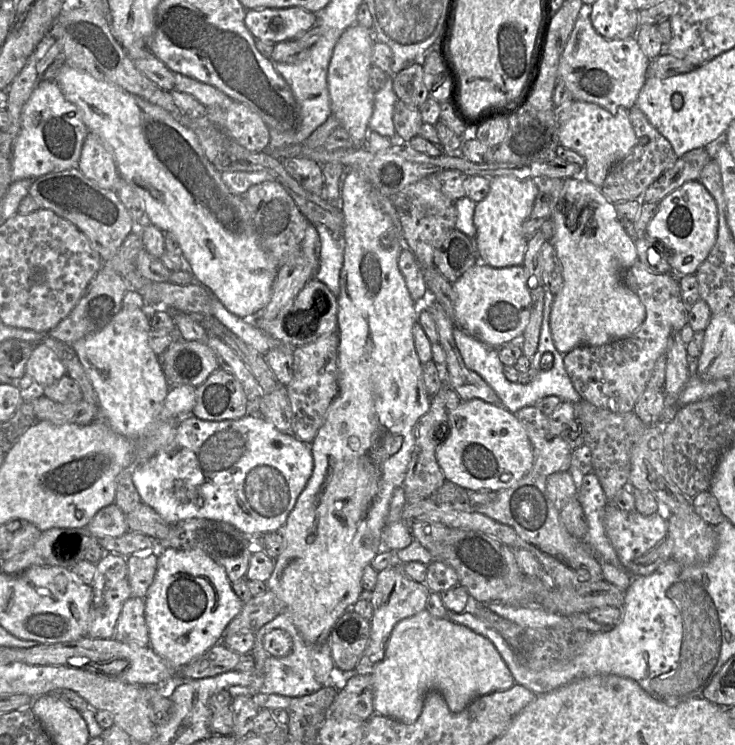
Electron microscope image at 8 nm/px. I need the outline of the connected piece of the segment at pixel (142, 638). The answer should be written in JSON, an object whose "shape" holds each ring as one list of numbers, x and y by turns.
{"shape":[[132,596,125,602,117,622,114,639,122,643,149,646,143,598]]}

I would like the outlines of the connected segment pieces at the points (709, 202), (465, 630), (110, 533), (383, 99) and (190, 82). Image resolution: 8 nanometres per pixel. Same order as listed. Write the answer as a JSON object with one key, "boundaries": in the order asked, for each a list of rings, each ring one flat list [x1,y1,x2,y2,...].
{"boundaries":[[[699,181,685,182,658,203,655,216,647,225,645,236,659,243,666,251,672,274,677,280,696,273,715,244,718,230,717,204,711,193]],[[421,610,399,621,384,646,384,657,373,665,372,707,374,714,413,724,421,714,424,696,429,691,440,692,450,711,461,712,475,698,511,688,514,678,493,643,470,628,446,617,432,616]],[[115,503,100,509,86,527,97,538,120,537,128,531,126,515]],[[388,76,387,83,374,93,373,113,368,123,369,131,390,139,392,144,401,142,393,124,394,107,398,98,393,91,392,79]],[[175,73,175,90,192,96,205,107,219,106,225,110,233,102,215,87,179,73]]]}

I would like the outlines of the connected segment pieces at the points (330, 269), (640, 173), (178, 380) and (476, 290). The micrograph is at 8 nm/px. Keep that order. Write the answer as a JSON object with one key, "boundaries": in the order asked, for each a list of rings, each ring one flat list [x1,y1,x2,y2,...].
{"boundaries":[[[321,223,313,225,316,227,321,241,319,265,314,278,323,282,332,291,332,293,338,297,340,293,340,272,344,263,343,232,342,237,336,238,325,225]],[[636,104,629,109,629,118,636,134,637,143,624,159,611,168,601,187,604,196,615,205,638,199,640,194,667,169,671,168,678,158,670,142,649,122]],[[176,337,169,347,157,356,171,386,191,385,197,387,219,368,214,352,200,341,185,341]],[[478,262,452,283,452,286,457,295,456,323,468,335,497,349,521,339,530,321,533,302,524,264,495,268]]]}

